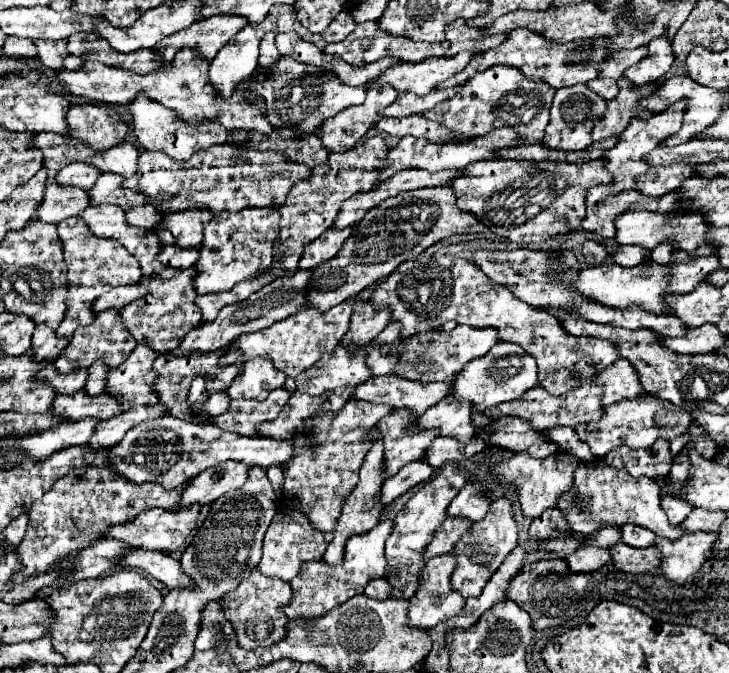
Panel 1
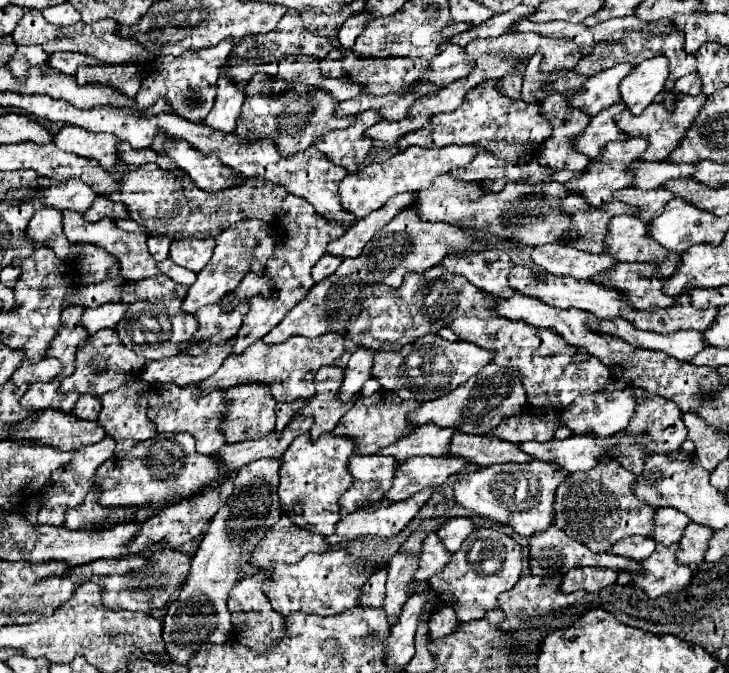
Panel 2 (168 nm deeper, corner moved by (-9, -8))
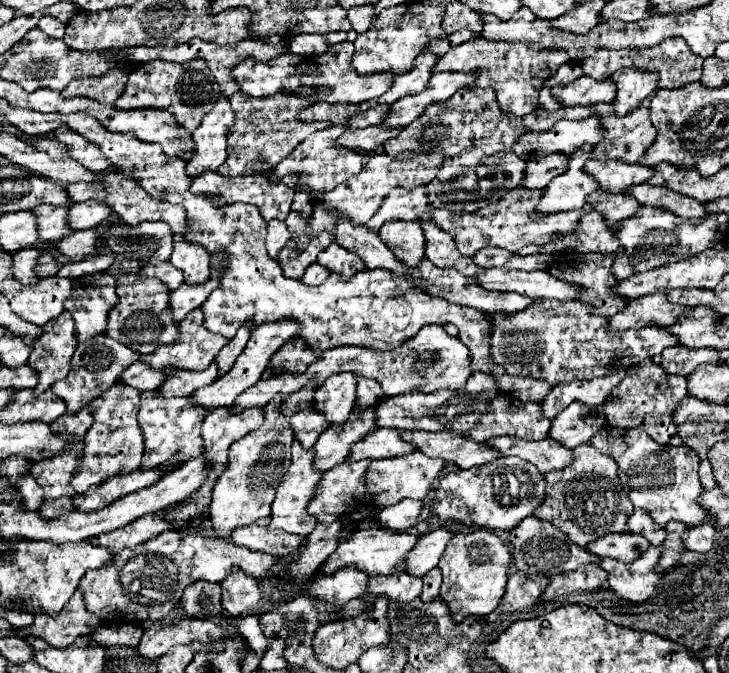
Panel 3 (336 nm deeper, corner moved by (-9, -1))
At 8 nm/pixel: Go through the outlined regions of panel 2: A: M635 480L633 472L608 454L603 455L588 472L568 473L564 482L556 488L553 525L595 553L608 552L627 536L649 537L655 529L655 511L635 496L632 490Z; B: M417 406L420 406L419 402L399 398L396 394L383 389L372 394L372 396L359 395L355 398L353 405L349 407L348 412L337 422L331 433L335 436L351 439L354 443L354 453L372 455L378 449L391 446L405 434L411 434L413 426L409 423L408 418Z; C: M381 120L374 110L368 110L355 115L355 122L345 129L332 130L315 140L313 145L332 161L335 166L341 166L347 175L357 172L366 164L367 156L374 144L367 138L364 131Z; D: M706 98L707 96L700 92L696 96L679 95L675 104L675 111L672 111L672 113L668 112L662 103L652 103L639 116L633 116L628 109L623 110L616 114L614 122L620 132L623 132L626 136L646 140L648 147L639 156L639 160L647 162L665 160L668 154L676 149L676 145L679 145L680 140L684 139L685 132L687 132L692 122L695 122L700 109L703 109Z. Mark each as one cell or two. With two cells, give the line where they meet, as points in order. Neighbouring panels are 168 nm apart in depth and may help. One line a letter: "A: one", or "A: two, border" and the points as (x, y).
A: one
B: one
C: one
D: one

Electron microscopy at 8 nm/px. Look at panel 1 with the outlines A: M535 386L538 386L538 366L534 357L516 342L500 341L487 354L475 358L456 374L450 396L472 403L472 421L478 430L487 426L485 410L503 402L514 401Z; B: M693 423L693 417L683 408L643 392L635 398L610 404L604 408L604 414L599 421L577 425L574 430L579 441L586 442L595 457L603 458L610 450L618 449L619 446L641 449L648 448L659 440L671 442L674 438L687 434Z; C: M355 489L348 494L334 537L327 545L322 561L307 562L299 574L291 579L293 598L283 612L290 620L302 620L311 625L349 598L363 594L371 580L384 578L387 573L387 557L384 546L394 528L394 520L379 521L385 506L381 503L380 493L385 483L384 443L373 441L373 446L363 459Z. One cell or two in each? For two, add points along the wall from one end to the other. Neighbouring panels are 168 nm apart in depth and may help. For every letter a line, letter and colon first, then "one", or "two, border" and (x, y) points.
A: one
B: one
C: two, border (380, 521), (369, 531), (355, 534), (346, 542), (339, 564), (334, 566), (321, 561)

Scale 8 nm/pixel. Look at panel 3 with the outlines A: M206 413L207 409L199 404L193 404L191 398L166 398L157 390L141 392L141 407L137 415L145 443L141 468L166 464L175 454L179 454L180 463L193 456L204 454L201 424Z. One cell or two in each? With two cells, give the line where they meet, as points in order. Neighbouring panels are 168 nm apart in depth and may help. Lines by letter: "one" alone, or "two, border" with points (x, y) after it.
A: one

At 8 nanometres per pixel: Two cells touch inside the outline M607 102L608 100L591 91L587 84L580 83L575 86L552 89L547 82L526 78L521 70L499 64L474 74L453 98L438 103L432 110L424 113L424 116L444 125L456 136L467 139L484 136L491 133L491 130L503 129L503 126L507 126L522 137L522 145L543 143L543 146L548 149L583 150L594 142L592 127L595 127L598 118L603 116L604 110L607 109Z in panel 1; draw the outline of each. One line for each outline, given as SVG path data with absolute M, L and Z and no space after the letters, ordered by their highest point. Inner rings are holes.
M499 64L474 74L453 98L438 103L424 116L444 125L456 136L467 139L484 136L491 130L507 126L522 137L522 145L538 144L543 142L545 129L550 122L555 94L556 89L552 89L547 82L526 78L521 70Z
M576 84L575 86L556 89L550 111L550 122L548 122L543 138L543 146L548 149L558 150L583 150L594 142L592 127L598 122L607 109L605 98L591 91L587 84Z

